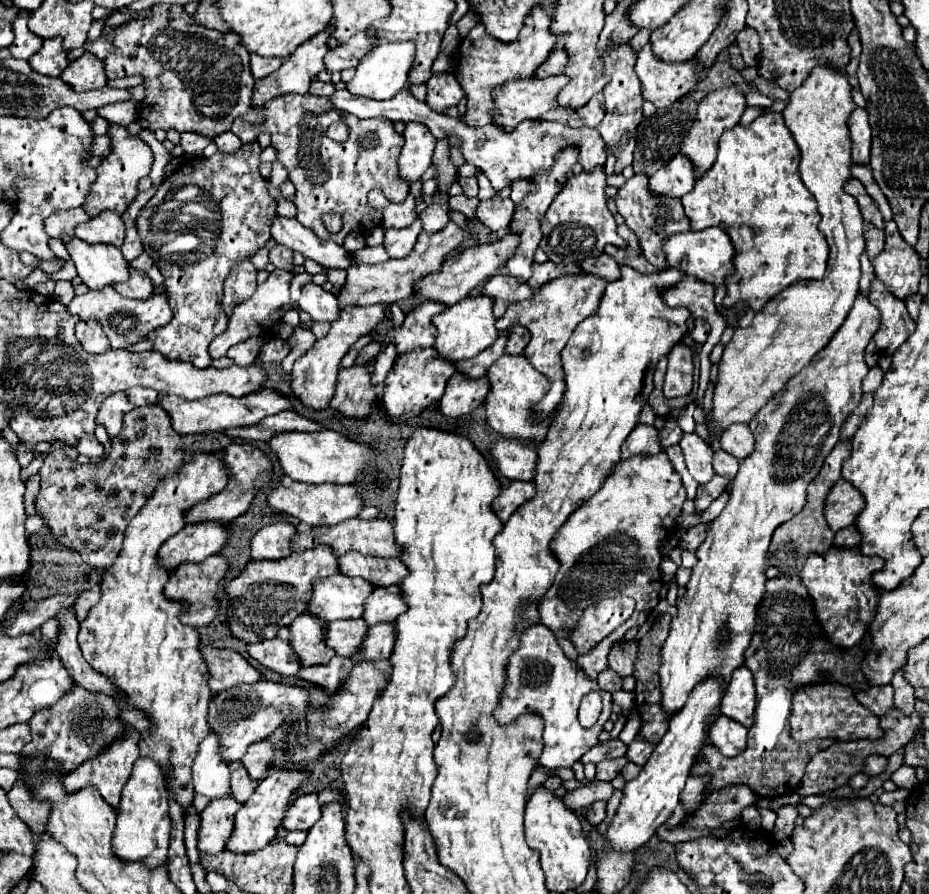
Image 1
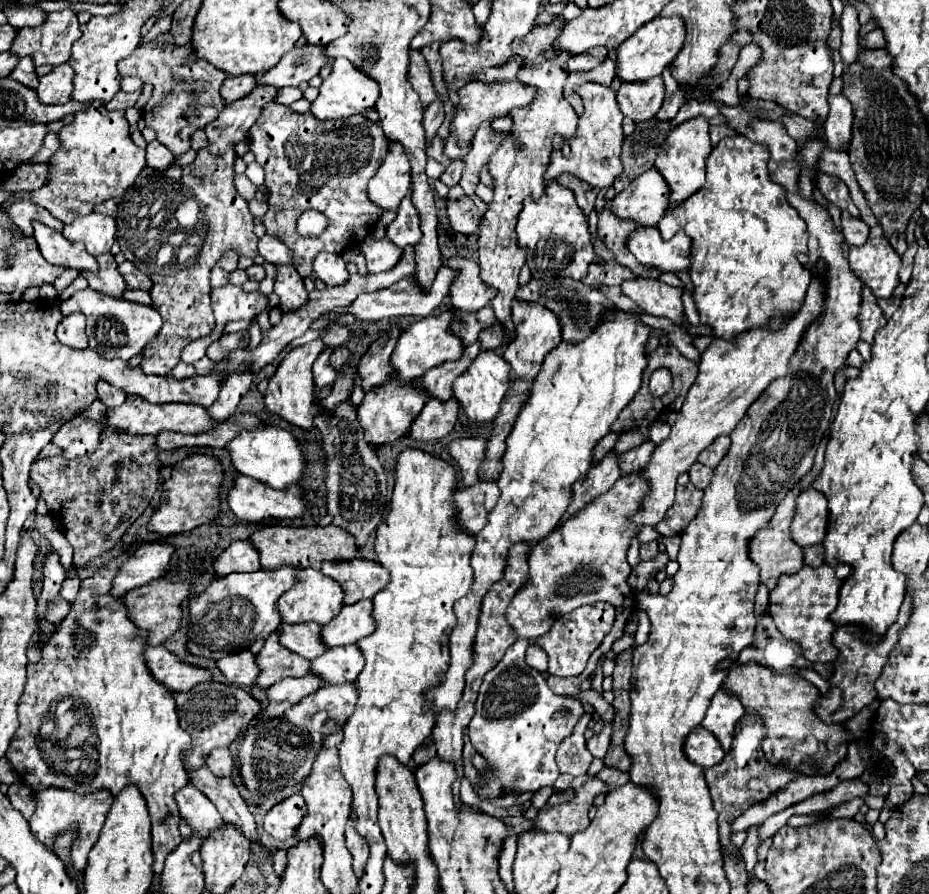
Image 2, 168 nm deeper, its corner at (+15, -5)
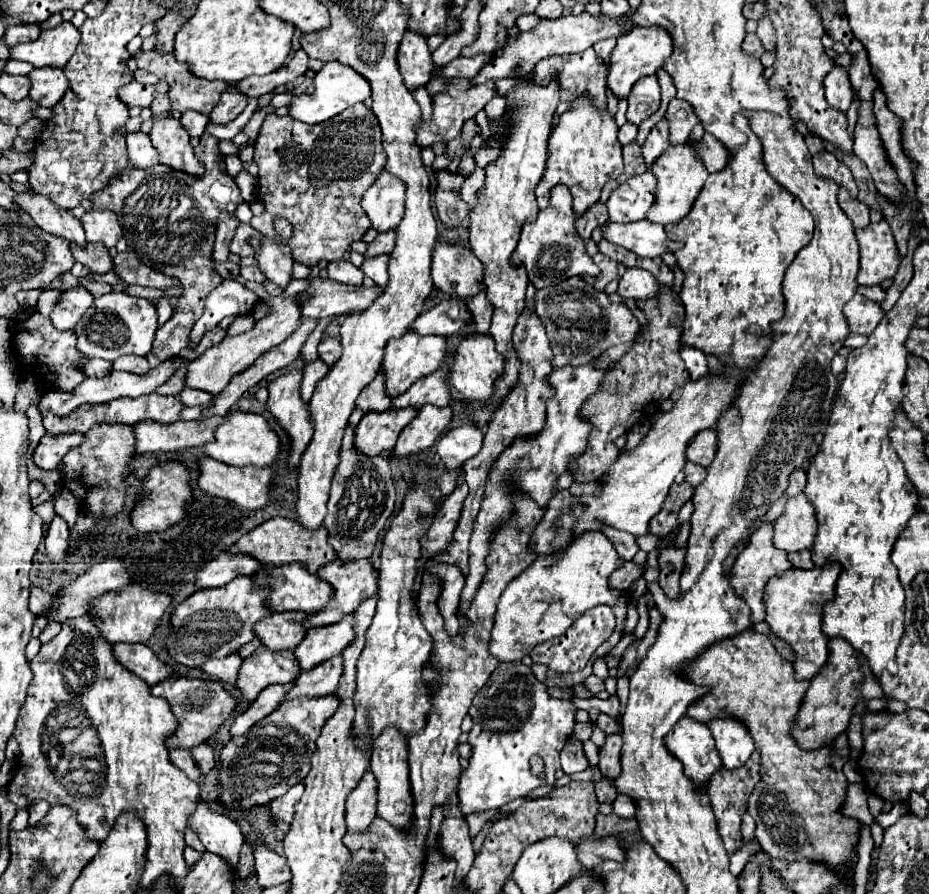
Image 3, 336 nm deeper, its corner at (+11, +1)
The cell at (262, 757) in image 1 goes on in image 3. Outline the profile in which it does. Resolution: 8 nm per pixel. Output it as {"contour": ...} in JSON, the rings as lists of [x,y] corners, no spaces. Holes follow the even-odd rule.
{"contour":[[[198,745],[190,753],[192,753],[192,759],[196,761],[196,765],[200,767],[202,773],[208,773],[210,769],[216,767],[216,759],[214,759],[214,753],[212,753],[210,745]]]}

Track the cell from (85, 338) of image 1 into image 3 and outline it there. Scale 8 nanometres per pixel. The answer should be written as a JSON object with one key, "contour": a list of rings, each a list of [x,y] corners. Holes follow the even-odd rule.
{"contour":[[[82,285],[72,287],[58,297],[58,303],[50,313],[50,319],[56,325],[56,329],[62,329],[62,331],[74,329],[74,325],[80,321],[80,317],[92,305],[92,301],[94,297]]]}

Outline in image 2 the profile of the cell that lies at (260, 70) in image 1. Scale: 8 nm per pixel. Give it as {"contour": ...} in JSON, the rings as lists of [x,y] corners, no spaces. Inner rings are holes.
{"contour":[[[230,75],[222,83],[222,97],[226,103],[232,103],[244,95],[248,95],[256,87],[256,75]]]}

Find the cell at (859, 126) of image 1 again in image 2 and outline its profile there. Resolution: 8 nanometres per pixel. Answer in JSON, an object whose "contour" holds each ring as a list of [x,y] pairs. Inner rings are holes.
{"contour":[[[830,95],[830,113],[824,121],[824,135],[832,151],[846,151],[852,139],[852,105],[844,95]]]}

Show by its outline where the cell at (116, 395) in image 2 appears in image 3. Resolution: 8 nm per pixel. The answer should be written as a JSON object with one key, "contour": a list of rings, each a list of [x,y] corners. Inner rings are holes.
{"contour":[[[86,359],[86,363],[82,365],[82,373],[86,377],[106,377],[112,371],[112,363],[104,361],[104,359]]]}

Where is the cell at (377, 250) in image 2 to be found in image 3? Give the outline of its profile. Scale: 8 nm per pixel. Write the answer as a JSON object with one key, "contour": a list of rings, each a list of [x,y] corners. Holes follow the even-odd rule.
{"contour":[[[380,255],[380,257],[374,257],[374,259],[366,259],[360,269],[376,285],[384,287],[388,283],[388,271],[386,271],[386,267],[388,267],[388,255]]]}

